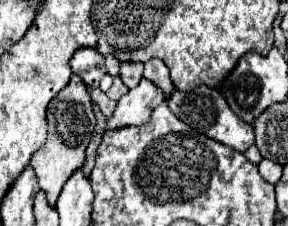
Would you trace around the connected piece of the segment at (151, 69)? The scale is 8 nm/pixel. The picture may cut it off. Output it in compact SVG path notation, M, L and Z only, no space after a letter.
M152 58L152 60L148 60L148 62L144 64L144 78L148 78L150 82L154 82L154 84L162 90L162 94L164 94L166 100L172 96L174 84L172 84L172 80L170 80L168 68L166 68L164 62L160 62L158 58Z

